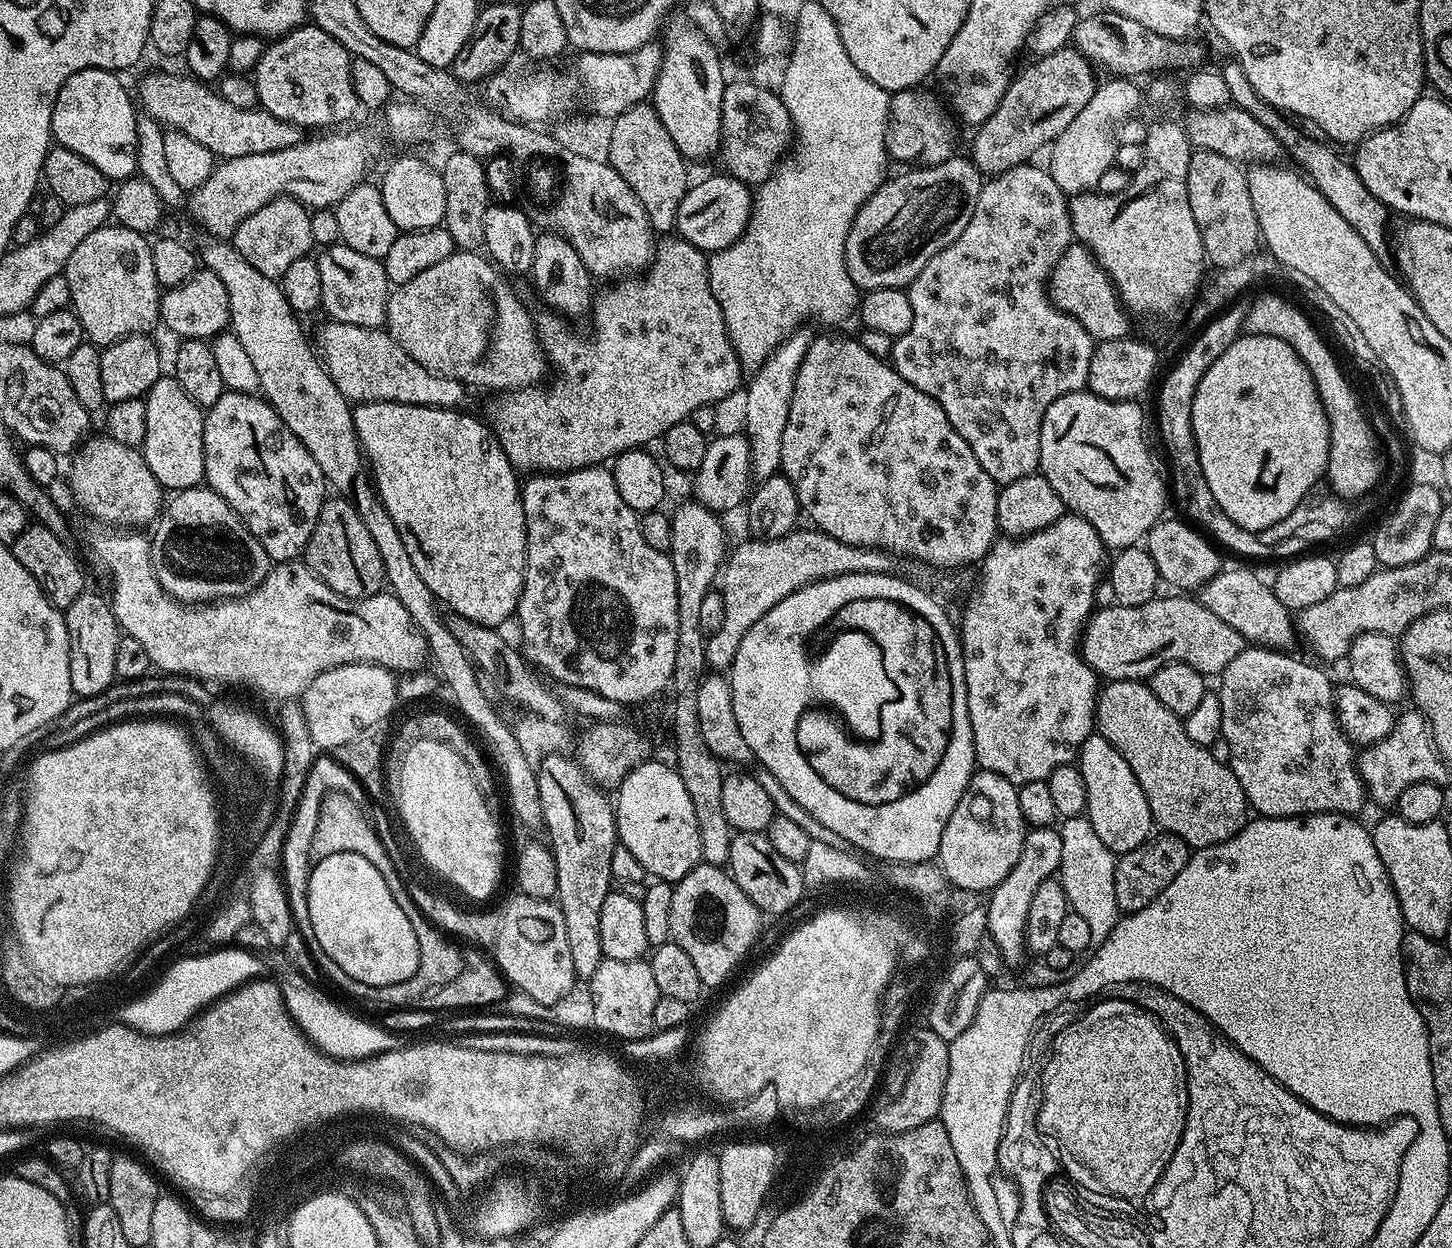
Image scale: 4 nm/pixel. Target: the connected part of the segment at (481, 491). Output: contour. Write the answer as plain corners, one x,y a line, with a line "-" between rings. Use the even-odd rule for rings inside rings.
360,402
351,409
353,426
356,437
359,440
360,451
363,459
372,467
376,475
375,491
378,493
379,503
384,506
405,543
410,561
414,564
414,570
422,576
425,589
433,592
442,603
451,611
469,619
472,623
482,624
495,629
502,626
516,615
516,607
522,594
524,585
524,559
528,556
528,527
524,521
524,501
522,499
522,484
518,477
517,469
513,468
508,460
508,455
500,449
500,443
487,427
484,428
472,416
467,416
464,410
450,408
423,408
417,404
395,404
394,402

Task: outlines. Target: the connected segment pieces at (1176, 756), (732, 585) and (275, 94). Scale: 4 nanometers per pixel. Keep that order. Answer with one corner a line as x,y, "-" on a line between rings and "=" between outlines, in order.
1114,680
1105,683
1096,697
1094,728
1099,736
1110,742
1110,746
1114,746
1114,750
1118,750
1118,754
1122,754
1122,758
1126,758
1130,770
1134,770
1146,794
1153,821
1159,827
1161,824
1164,827
1161,829
1167,835
1185,840
1189,849
1209,848
1226,842
1231,836
1240,833
1248,823
1250,805
1244,799
1242,786
1231,767
1214,758
1209,749
1198,746
1198,742
1190,742
1190,738
1186,738
1183,719
1166,710
1166,706
1162,706
1162,702
1154,698
1147,683
1138,680
=
807,527
773,540
748,538
745,544
740,544
733,552
731,549
727,553
722,565
722,575
718,580
718,591
726,606
726,618
722,618
722,626
707,637
704,645
709,669
731,669
738,654
738,646
750,626
754,626
754,622
758,622
762,614
769,612
791,592
797,592
799,588
815,584
818,580
828,580
831,576
852,573
892,574
897,571
897,557
893,553
885,552
882,548
850,546
815,527
=
308,22
303,26
295,28
294,31
288,32
286,35
273,39
271,43
267,45
262,54
262,58
256,61
256,67
254,69
254,79
258,86
258,98
260,99
259,107
265,112
269,112
274,118
279,120
285,120
288,124
294,124
301,130
307,130
307,128
320,128
316,130
324,130
327,124
336,124
332,126
340,126
343,120
348,120
352,115
358,111
358,105
356,103
356,95
354,94
354,86
352,85
352,79
350,78
350,66
352,60
349,57
348,52
342,47
342,45
330,38
330,34
326,34
326,30
317,28
315,24

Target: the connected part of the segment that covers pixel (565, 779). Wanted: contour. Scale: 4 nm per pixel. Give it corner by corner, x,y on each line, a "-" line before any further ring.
553,754
546,756
539,762
538,767
535,769
538,795
541,799
542,814
544,815
543,831
548,832
547,843
550,845
550,851
554,862
556,863
556,895
555,899
560,905
560,913
562,918
566,922
566,939
570,941
570,958
574,962
574,970
577,977
581,981
591,981
594,970
598,970
600,961
605,959
604,951
602,950
602,942
600,941
600,935
598,934
598,918
602,918
602,902
606,902
610,889
613,887
614,879
611,874
610,862
611,855
613,854
616,845
618,843
618,837
616,835
616,814
614,811
613,801
610,799
609,793
600,785
595,784
590,777
584,772
584,769
580,767
579,763
571,755
564,756
565,754

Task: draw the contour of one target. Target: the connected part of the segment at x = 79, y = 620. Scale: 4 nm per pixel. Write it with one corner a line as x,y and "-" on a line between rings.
86,590
64,612
68,636
72,640
70,650
70,682
77,697
97,696
112,687
117,679
115,655
122,637
122,629
116,622
112,605
107,599

